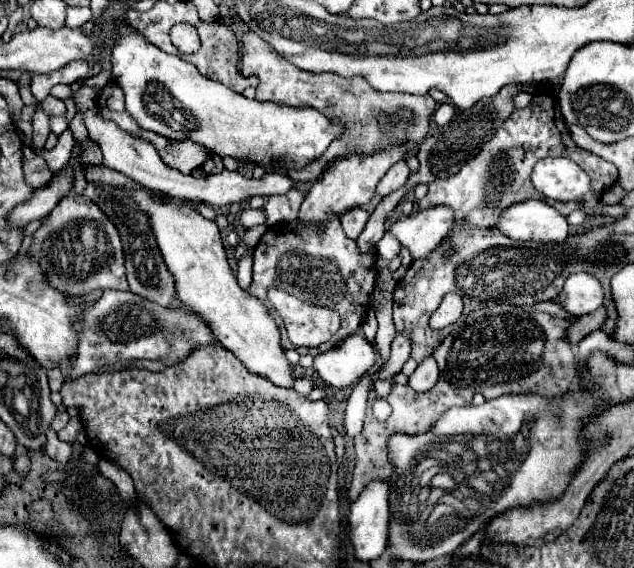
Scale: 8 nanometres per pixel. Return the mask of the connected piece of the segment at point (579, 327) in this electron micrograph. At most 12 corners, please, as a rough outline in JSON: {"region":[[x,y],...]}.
{"region":[[607,309],[579,317],[569,327],[571,343],[601,329]]}

